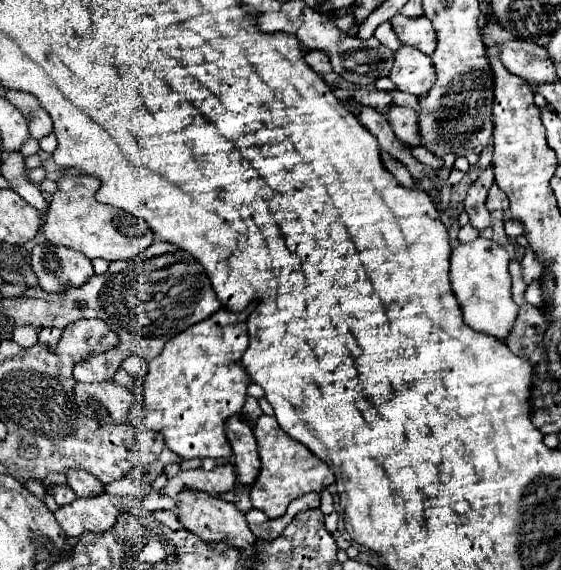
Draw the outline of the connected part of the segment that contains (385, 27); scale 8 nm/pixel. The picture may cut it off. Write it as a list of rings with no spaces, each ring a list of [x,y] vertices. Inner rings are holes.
[[[389,22],[381,24],[381,26],[375,30],[375,38],[377,38],[383,46],[387,46],[387,48],[391,48],[391,50],[399,50],[399,46],[403,46],[403,44],[399,42],[397,34],[393,32],[393,28],[391,28]]]

